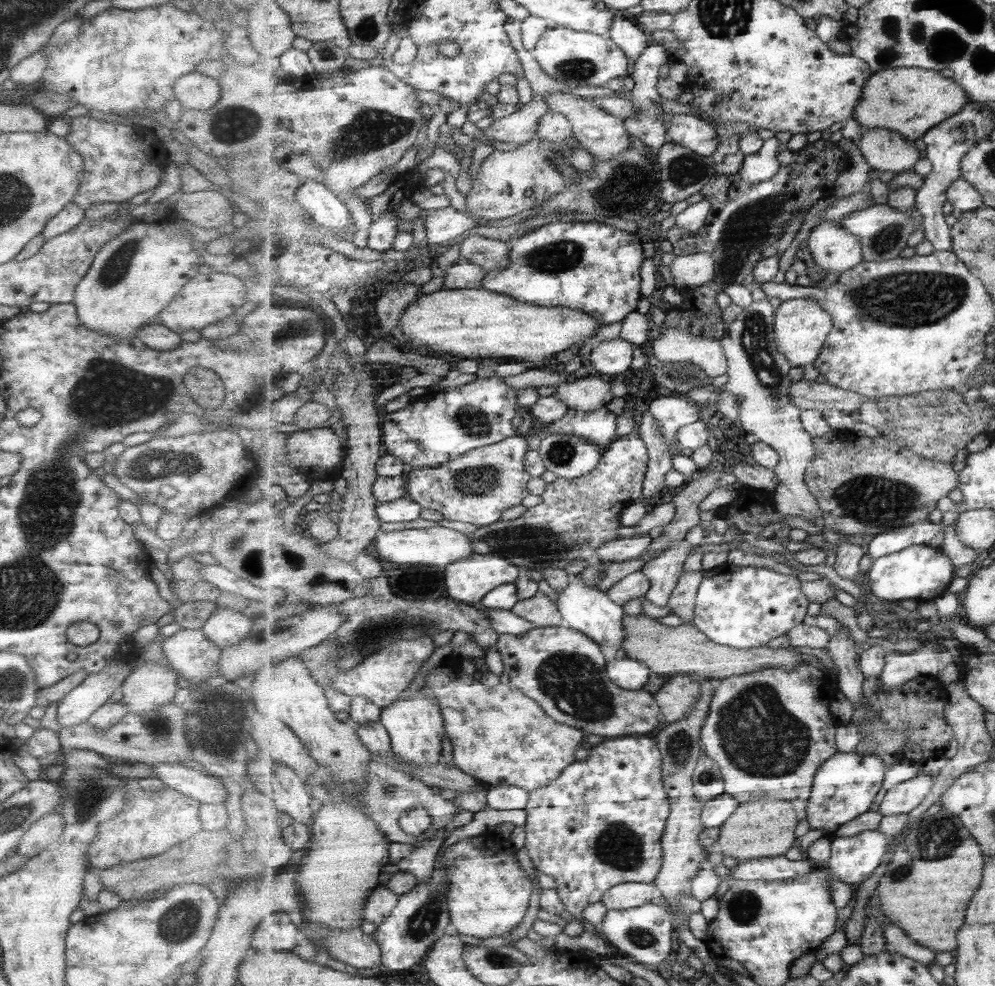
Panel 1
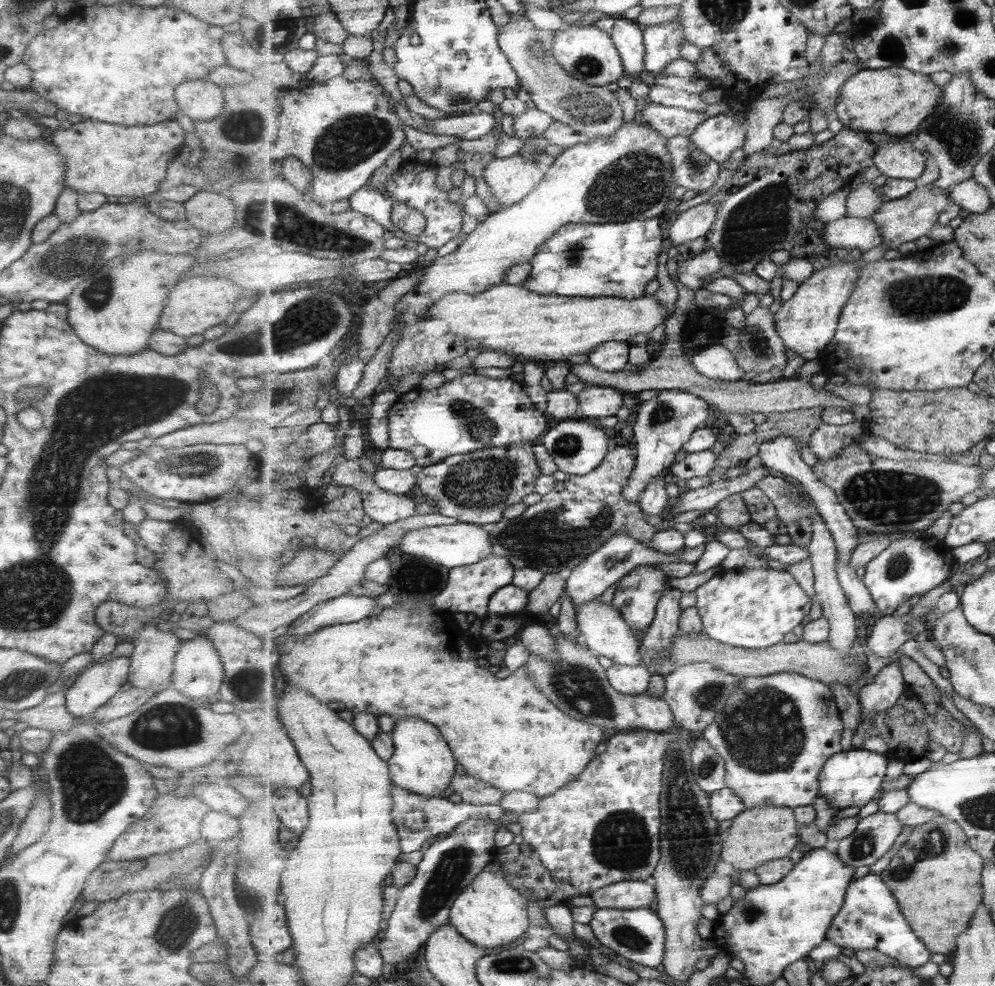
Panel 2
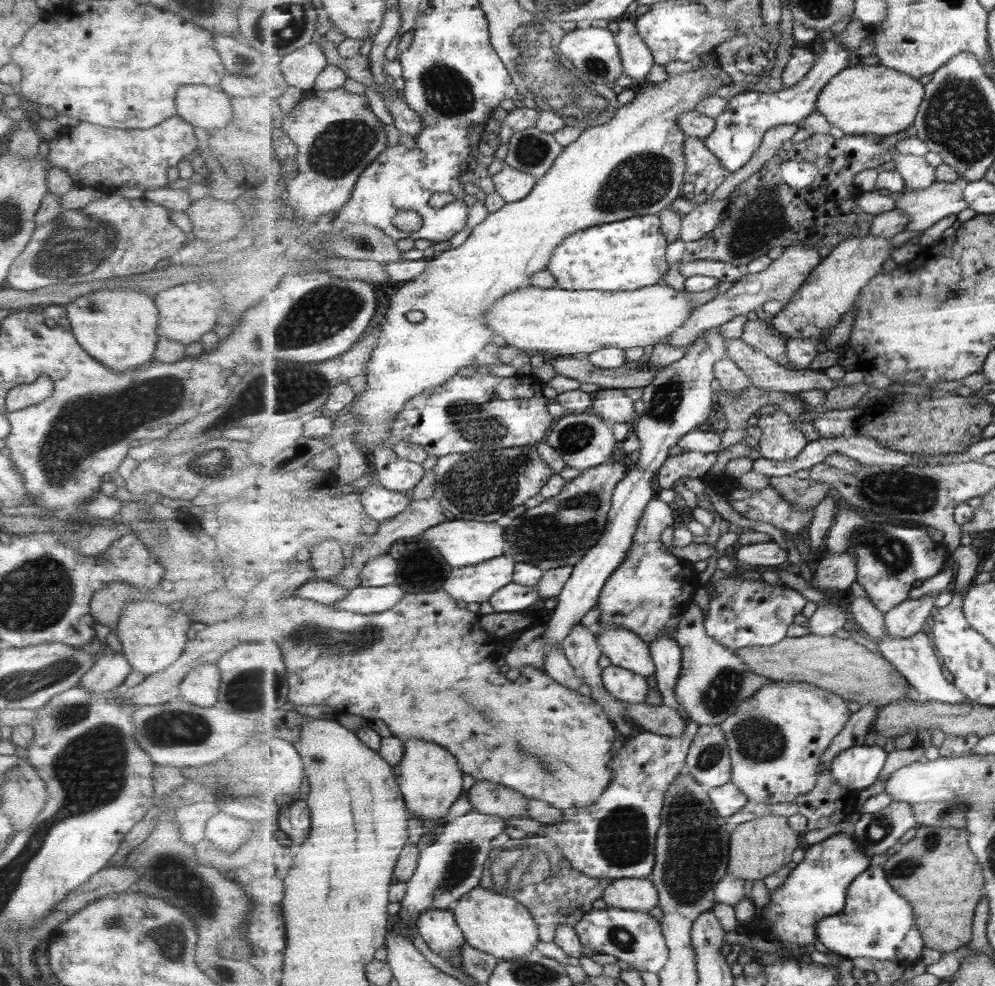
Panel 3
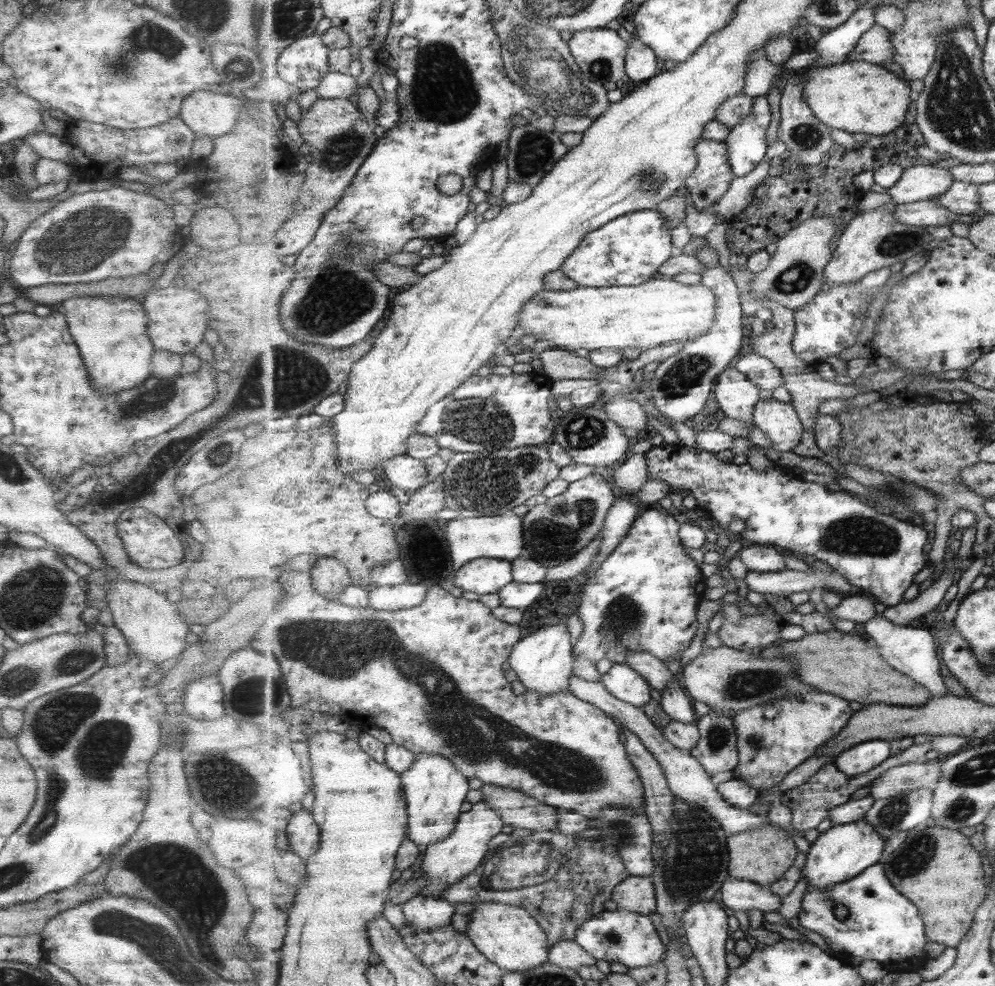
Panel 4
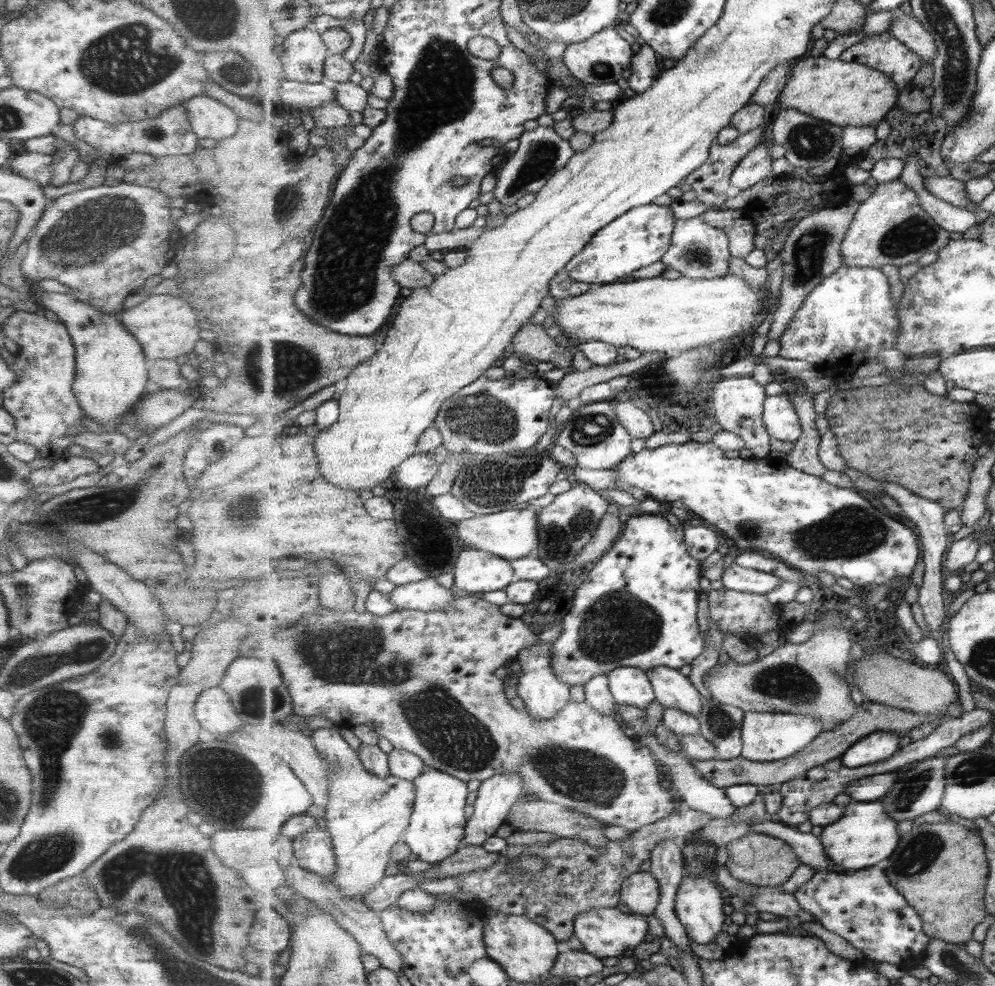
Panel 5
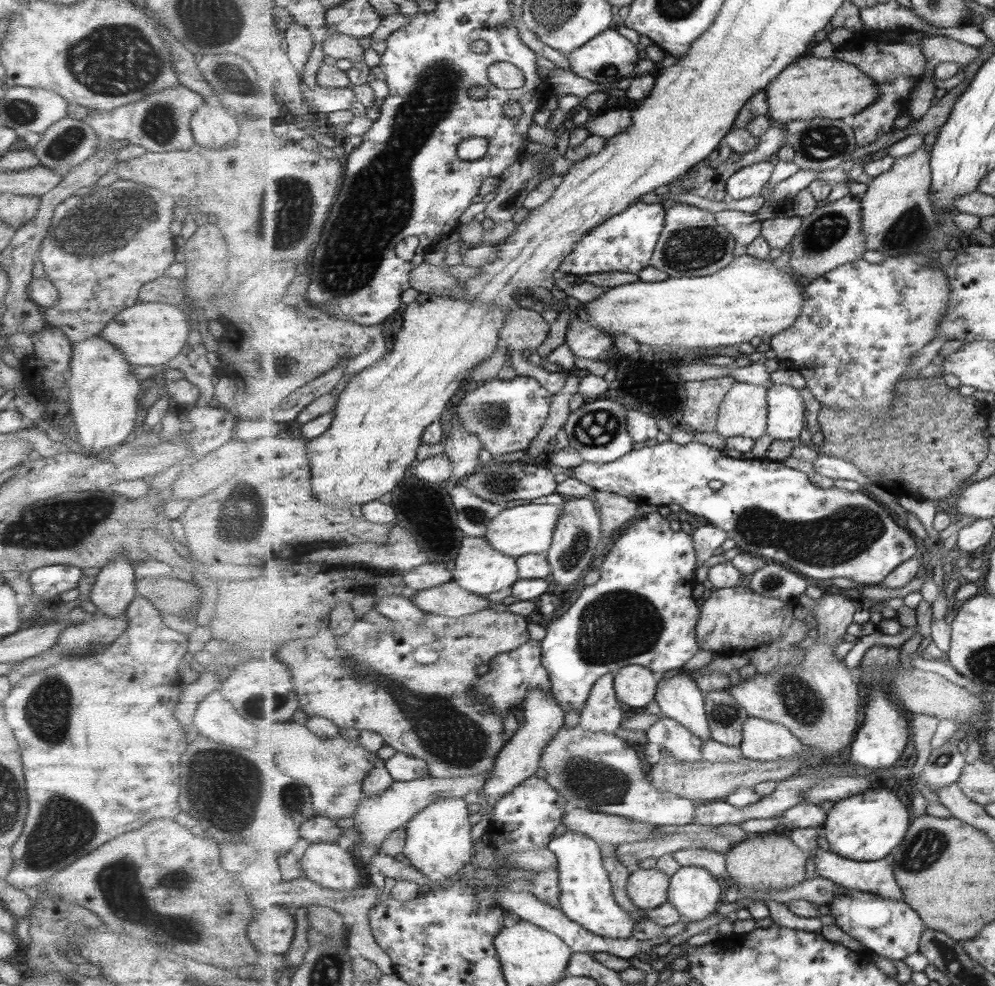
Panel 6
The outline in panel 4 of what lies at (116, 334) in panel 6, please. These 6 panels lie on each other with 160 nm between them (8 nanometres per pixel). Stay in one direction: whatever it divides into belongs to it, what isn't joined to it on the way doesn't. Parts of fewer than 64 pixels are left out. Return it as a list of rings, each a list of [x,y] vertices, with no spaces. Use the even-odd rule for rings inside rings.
[[[173,284],[154,287],[139,303],[147,318],[147,334],[154,351],[164,350],[180,356],[191,352],[201,342],[202,334],[208,328],[208,303],[196,290],[177,288]]]

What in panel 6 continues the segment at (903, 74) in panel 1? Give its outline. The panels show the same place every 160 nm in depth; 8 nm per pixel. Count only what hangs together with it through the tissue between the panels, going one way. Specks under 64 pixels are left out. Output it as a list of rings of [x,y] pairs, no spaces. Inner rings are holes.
[[[811,54],[785,68],[769,84],[766,94],[770,107],[768,116],[779,122],[779,125],[793,120],[841,120],[847,116],[855,117],[877,104],[877,100],[881,98],[879,85],[863,69],[834,57],[813,58]]]

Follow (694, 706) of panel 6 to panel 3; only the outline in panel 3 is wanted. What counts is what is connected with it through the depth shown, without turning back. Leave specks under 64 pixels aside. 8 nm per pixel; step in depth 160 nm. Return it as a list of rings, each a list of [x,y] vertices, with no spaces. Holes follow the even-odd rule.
[[[603,624],[597,631],[598,643],[605,656],[611,658],[614,666],[631,670],[641,676],[653,676],[656,673],[656,662],[653,661],[650,644],[645,642],[637,633],[631,632],[624,626],[610,626]]]

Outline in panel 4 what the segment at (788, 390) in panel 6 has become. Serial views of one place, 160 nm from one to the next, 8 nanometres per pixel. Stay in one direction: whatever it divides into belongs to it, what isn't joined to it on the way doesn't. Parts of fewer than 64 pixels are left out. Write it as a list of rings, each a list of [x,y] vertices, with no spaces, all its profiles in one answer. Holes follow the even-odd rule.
[[[773,396],[757,403],[754,421],[773,441],[774,448],[781,452],[791,452],[801,442],[805,432],[796,408],[791,403],[781,402]]]

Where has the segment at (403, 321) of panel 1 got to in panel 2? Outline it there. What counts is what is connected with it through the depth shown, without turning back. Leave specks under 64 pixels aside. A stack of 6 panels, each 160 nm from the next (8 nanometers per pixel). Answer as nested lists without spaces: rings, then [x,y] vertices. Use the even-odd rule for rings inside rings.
[[[507,282],[487,292],[469,296],[466,292],[450,292],[443,297],[425,320],[445,320],[449,332],[461,338],[475,338],[485,348],[505,351],[526,360],[553,362],[571,358],[573,354],[591,354],[600,344],[627,342],[637,334],[651,334],[667,320],[668,310],[653,295],[629,300],[614,296],[566,297],[530,291],[525,285]]]

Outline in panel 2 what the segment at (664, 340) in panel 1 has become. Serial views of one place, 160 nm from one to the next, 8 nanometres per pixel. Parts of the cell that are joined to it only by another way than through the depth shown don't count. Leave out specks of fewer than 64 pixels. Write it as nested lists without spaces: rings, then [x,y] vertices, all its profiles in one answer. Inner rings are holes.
[[[720,341],[700,348],[690,359],[701,374],[713,380],[740,381],[747,373],[732,350]]]

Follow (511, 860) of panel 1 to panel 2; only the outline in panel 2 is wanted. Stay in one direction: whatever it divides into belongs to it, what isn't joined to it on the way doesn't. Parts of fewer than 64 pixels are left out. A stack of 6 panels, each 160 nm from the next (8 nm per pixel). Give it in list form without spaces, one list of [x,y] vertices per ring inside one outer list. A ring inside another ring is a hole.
[[[496,857],[456,898],[450,910],[450,923],[477,946],[493,949],[524,939],[530,925],[528,901],[504,875],[504,865]]]

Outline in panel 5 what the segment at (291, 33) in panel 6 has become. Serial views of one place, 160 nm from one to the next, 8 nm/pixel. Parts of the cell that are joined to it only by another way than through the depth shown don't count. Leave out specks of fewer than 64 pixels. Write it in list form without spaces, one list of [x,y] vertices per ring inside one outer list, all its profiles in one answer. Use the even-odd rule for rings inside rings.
[[[312,26],[297,29],[282,40],[281,64],[287,80],[319,84],[327,82],[325,62],[332,55],[322,34]]]

